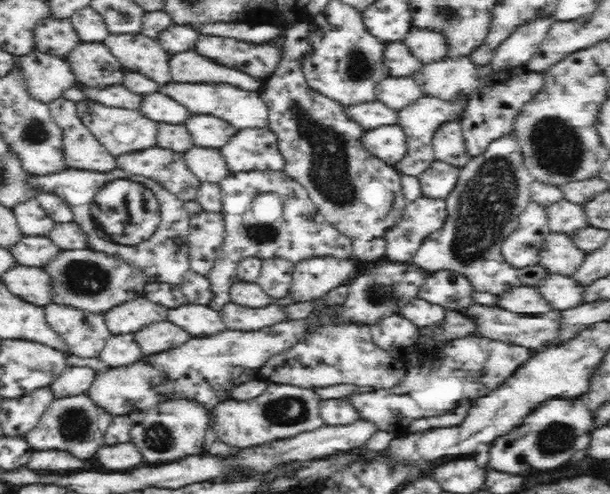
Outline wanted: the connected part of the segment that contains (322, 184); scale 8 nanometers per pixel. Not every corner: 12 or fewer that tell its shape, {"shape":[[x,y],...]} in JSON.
{"shape":[[308,19],[259,89],[286,175],[377,260],[411,202],[347,105],[309,86]]}

